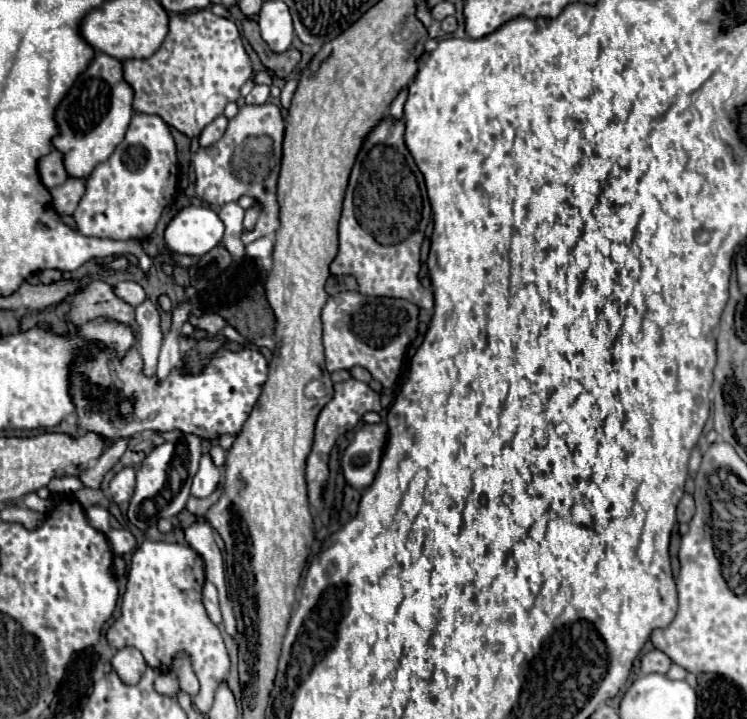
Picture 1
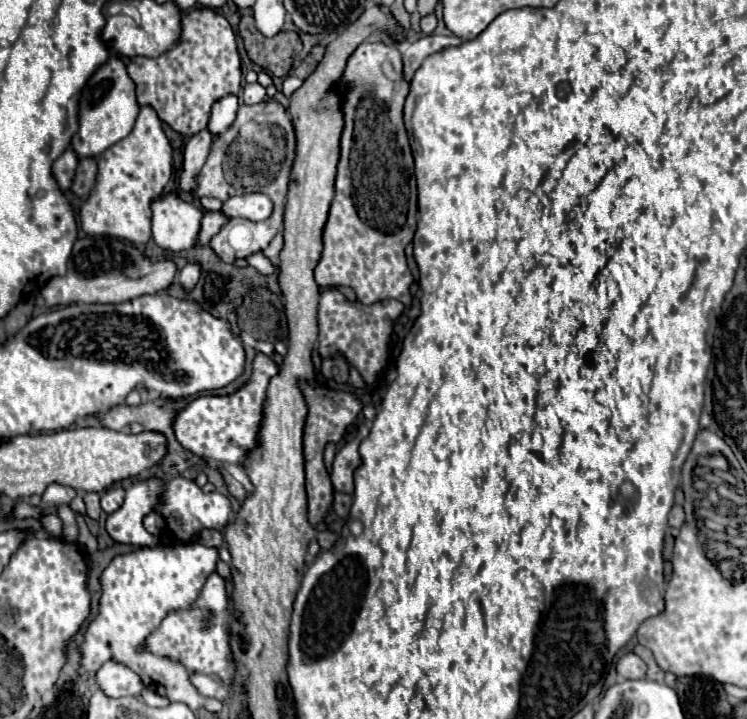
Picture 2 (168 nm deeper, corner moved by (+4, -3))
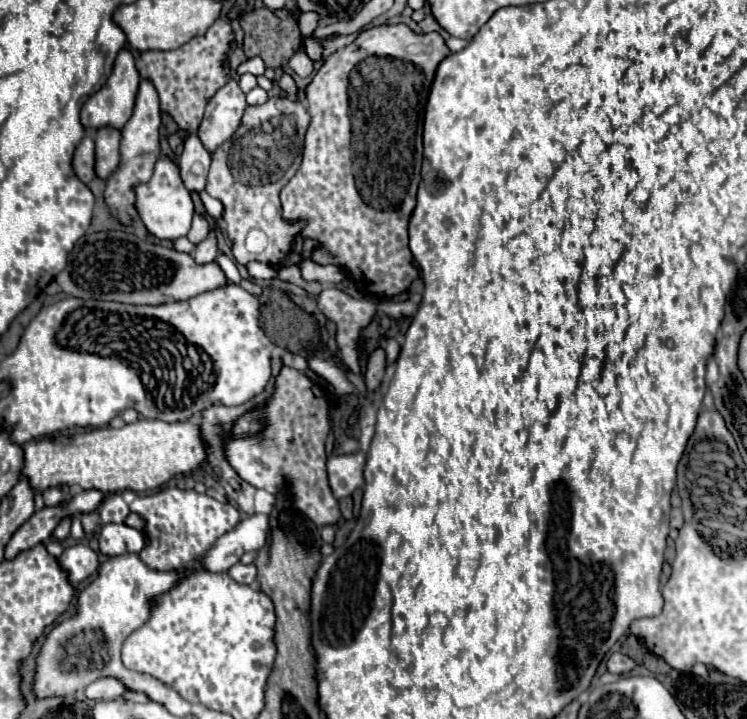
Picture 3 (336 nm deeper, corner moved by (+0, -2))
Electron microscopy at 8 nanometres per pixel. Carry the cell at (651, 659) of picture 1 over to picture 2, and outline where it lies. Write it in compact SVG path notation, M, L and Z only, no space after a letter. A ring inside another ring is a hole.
M633 652L623 654L617 662L617 674L623 678L643 678L645 672L647 672L645 662Z

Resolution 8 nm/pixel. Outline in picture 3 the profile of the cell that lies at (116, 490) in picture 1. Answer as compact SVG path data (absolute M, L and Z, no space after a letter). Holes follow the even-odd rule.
M115 493L103 501L99 515L101 515L103 523L123 523L125 517L129 515L129 505L123 501L121 495Z

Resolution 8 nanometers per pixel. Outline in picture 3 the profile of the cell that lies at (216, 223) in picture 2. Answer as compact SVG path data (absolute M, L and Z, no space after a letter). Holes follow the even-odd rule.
M195 215L193 217L193 227L191 227L191 231L189 231L189 241L191 243L201 243L203 239L207 239L207 235L209 235L209 231L211 231L211 225L209 225L209 221L207 221L207 217L205 215Z

